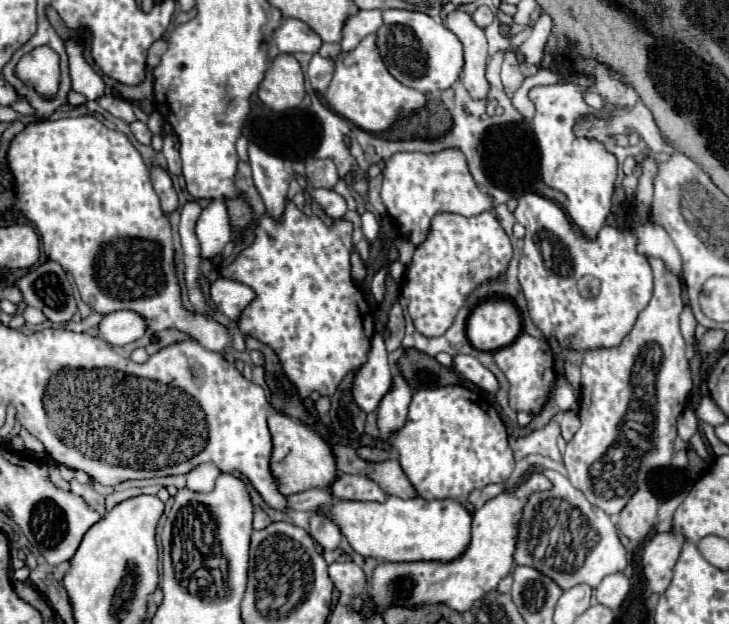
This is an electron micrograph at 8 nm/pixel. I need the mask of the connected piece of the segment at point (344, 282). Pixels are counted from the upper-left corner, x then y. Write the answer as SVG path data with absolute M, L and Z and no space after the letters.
M288 201L282 221L274 221L272 217L264 215L258 221L254 243L242 249L234 263L222 271L224 277L246 283L256 291L256 299L242 311L238 327L244 335L254 337L276 351L284 373L296 385L302 397L310 397L312 391L332 395L348 371L366 363L370 351L374 321L362 293L350 279L350 251L350 221L338 219L332 227L326 227L318 217L304 215L292 201Z

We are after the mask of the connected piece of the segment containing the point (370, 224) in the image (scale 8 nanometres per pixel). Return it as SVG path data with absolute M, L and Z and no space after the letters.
M366 211L364 215L362 215L362 231L364 231L364 237L366 237L366 241L372 245L374 243L374 239L376 239L376 235L378 235L378 221L376 221L376 217L370 213L370 211Z

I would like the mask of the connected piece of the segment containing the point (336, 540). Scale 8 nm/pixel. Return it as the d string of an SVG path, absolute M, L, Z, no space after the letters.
M316 513L310 519L310 537L320 543L324 551L334 551L340 545L342 533L330 519L326 519L322 513Z

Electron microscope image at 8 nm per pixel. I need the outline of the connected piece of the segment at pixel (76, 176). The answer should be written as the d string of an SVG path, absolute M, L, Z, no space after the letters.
M94 115L42 121L26 125L24 131L12 139L6 159L14 177L16 203L6 211L4 219L12 219L12 213L20 213L36 225L46 257L62 265L62 269L74 277L82 301L92 311L102 315L120 309L136 311L152 331L180 329L210 351L224 351L232 343L232 335L218 321L188 313L182 307L170 221L152 189L148 165L122 131L104 127Z

